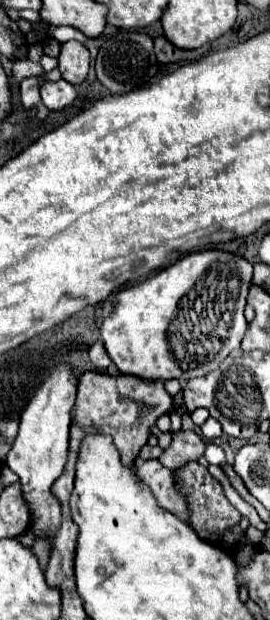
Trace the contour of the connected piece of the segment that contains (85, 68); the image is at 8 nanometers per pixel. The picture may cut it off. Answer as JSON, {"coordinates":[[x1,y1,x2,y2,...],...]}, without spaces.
{"coordinates":[[79,41,61,43,61,53,57,57,61,77,73,85,83,83,89,73,89,51]]}

